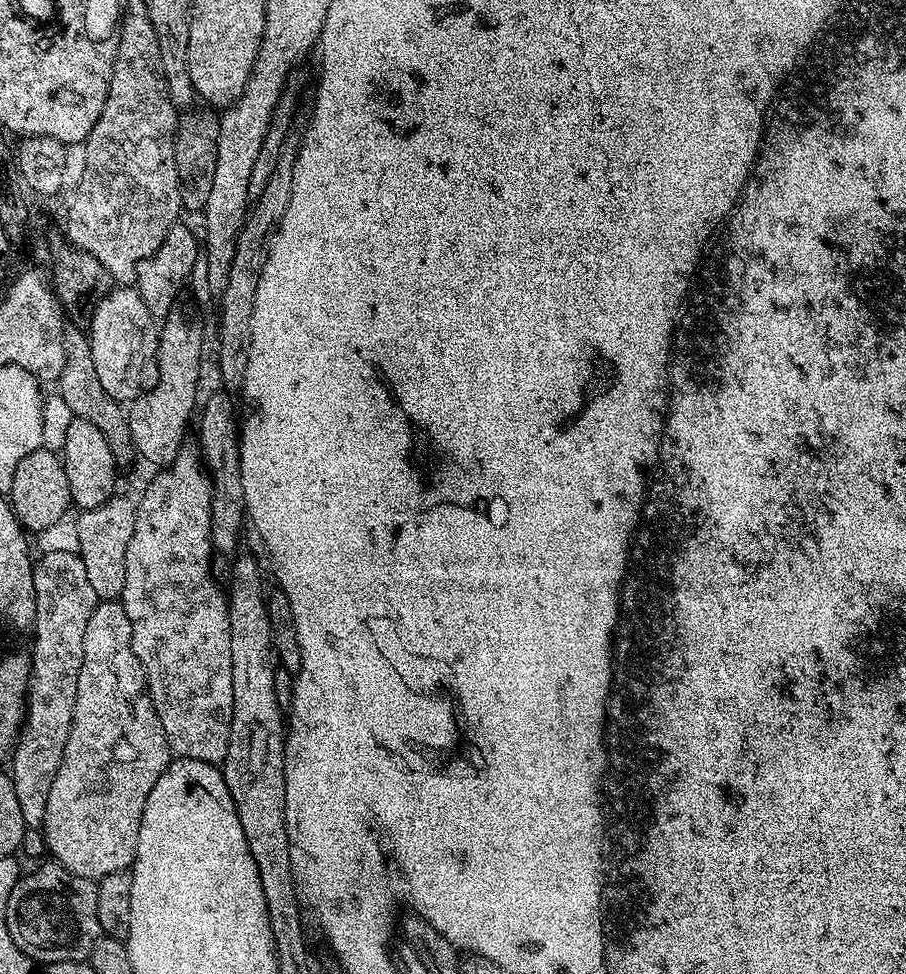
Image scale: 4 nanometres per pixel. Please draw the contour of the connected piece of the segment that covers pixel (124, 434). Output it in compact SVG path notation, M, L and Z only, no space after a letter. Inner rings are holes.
M75 326L65 327L62 347L66 349L66 366L62 366L62 374L58 381L60 396L71 415L78 420L85 420L102 430L102 438L106 438L106 446L110 446L110 454L114 454L117 469L124 470L132 463L137 463L136 447L130 438L128 413L121 401L110 398L106 390L102 390L102 382L98 382L98 373L94 370L94 354L90 354L90 342L87 335Z

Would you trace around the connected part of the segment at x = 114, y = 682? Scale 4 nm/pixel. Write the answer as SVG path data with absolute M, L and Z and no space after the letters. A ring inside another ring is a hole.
M101 599L86 626L84 661L78 674L78 698L74 702L74 722L66 742L62 766L58 766L54 786L50 786L50 798L46 802L42 833L48 839L51 859L74 874L97 882L104 875L131 869L132 859L136 857L142 810L146 810L146 798L150 798L154 782L162 778L169 759L168 739L148 696L148 681L144 678L142 666L132 649L130 618L126 618L126 610L119 599Z

